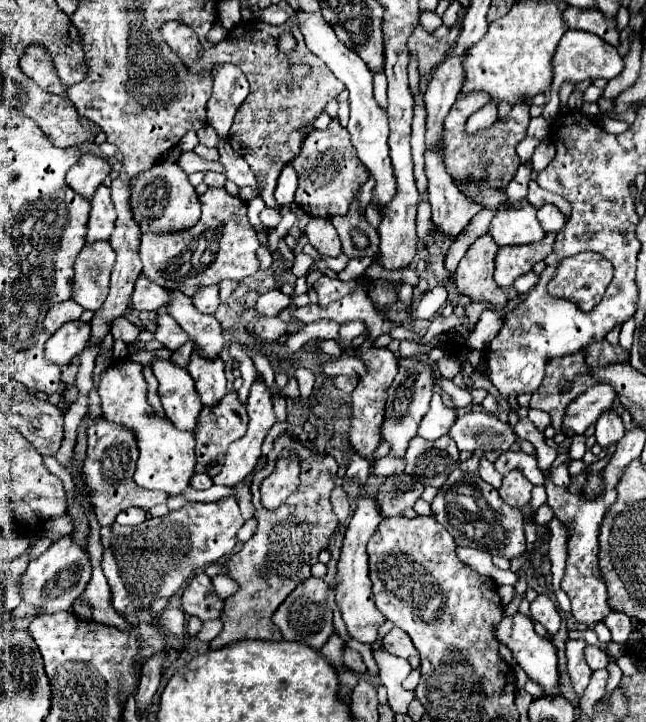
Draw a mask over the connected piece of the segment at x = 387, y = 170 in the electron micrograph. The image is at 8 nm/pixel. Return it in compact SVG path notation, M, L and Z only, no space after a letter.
M297 11L295 15L297 25L305 37L307 49L311 53L315 53L319 59L323 59L327 63L327 67L331 69L331 73L345 83L345 87L349 89L349 101L351 101L351 115L349 115L349 123L347 123L347 131L351 135L351 143L357 149L357 155L361 159L361 163L365 165L365 169L369 171L371 177L375 177L375 187L373 187L373 199L371 203L377 207L379 215L385 211L385 207L391 203L393 195L397 193L397 179L393 175L393 165L391 165L391 157L389 157L389 145L387 145L387 135L389 135L389 125L387 125L387 113L375 103L373 99L373 75L371 71L365 67L365 63L361 61L361 57L357 57L353 51L349 51L349 47L345 47L333 27L323 19L321 13L307 13L307 11Z

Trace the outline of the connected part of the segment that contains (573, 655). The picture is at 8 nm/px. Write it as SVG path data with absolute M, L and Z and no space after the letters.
M569 641L567 643L567 673L569 673L571 685L573 685L573 691L577 693L577 697L583 697L585 687L589 685L591 673L593 673L589 669L589 665L585 663L583 649L585 649L583 641Z

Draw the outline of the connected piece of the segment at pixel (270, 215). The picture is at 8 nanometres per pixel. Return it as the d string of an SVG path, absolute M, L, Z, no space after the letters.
M265 207L265 209L261 211L261 223L263 223L267 229L277 227L279 221L281 221L281 213L279 213L277 209L269 209L269 207Z

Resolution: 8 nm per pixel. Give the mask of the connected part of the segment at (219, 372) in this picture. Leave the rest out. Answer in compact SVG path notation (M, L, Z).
M193 349L187 371L195 379L195 387L201 395L203 405L213 407L223 399L227 383L223 373L223 359L201 359L201 355L197 355L197 349Z

